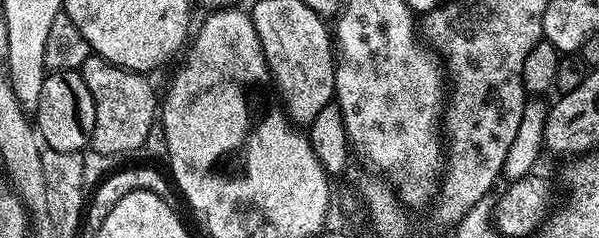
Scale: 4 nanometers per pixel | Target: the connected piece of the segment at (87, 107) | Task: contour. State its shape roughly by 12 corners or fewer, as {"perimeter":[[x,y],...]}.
{"perimeter":[[79,71],[46,75],[34,126],[43,146],[83,152],[96,126]]}

